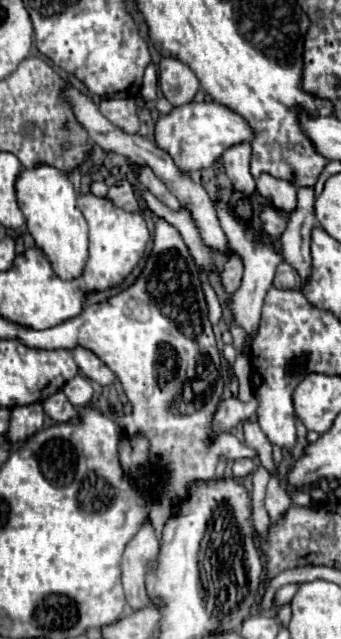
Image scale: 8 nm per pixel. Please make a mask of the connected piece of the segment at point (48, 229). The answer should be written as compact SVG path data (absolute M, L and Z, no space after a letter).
M52 166L24 170L16 182L16 194L28 230L36 246L48 258L54 274L60 280L80 278L88 260L88 226L76 204L76 192L68 176Z

